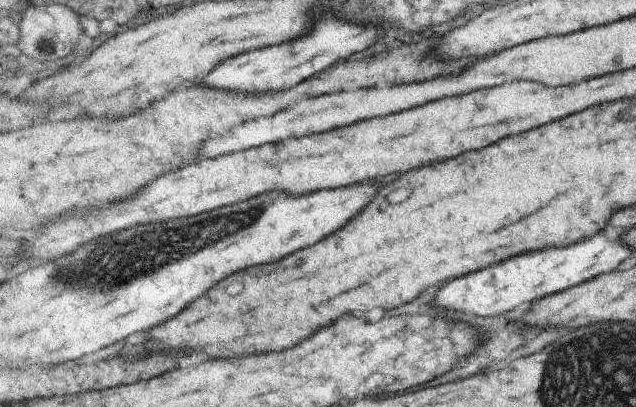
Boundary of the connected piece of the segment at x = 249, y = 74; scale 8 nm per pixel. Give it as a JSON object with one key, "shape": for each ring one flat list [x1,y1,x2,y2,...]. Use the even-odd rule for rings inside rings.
{"shape":[[329,17,329,19,317,23,317,29,305,39,297,39,293,43,285,43,285,45,277,45,277,47,249,51,249,53,237,55,233,59,227,59,219,67,215,67,201,83,205,87,213,87,213,89,243,91,243,93,253,93,253,91,255,93,271,93,271,91,291,89,291,87,299,85,301,81,309,79,311,75,323,71,331,63,371,47,379,35,381,35,381,29,377,29,373,25,359,27,355,23,345,23,343,19]]}

